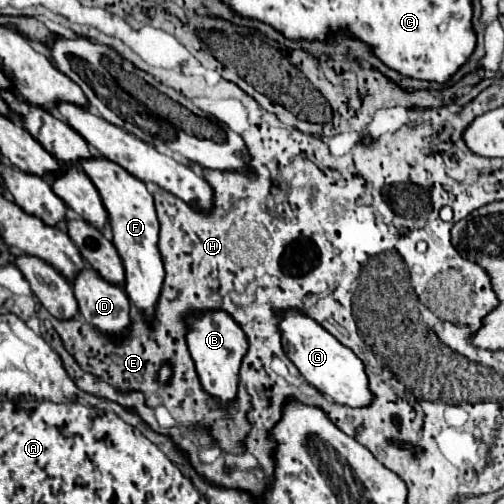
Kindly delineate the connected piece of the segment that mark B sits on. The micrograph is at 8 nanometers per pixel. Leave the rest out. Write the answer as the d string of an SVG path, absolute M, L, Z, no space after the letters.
M195 311L183 317L183 323L187 327L187 347L191 353L191 359L195 361L195 369L199 375L199 381L203 389L211 395L215 395L219 401L227 403L235 397L237 393L237 375L239 375L239 365L243 355L247 353L249 341L243 329L233 321L233 317L223 311Z

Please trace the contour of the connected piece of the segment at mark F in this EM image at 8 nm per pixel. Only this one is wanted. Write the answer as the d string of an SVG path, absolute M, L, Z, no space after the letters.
M89 157L89 159L79 159L79 165L97 187L101 201L105 203L105 209L109 213L113 245L117 247L125 267L125 291L133 301L133 305L151 317L165 277L161 255L157 249L159 221L155 215L153 197L145 189L143 181L139 181L137 177L133 177L131 173L127 173L123 167L119 167L109 159Z

